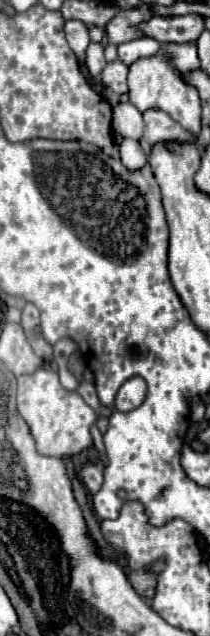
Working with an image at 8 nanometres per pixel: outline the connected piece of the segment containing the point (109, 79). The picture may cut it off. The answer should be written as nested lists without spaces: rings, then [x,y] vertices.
[[[121,60],[107,62],[107,66],[101,72],[101,82],[113,92],[125,94],[127,92],[127,66]]]

